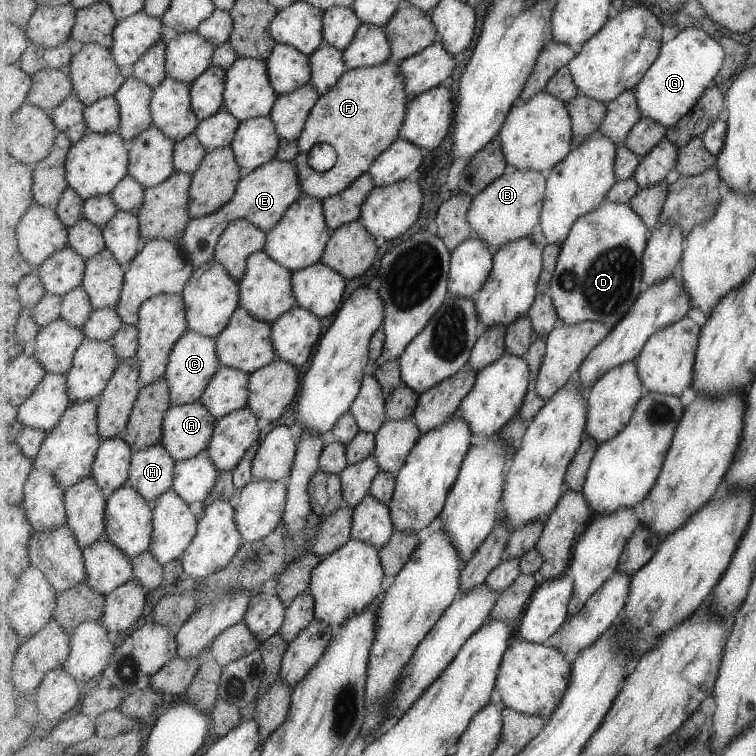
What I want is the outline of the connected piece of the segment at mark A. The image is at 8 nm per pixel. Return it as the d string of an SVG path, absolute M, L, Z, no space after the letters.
M199 400L186 405L172 405L162 431L176 462L202 453L214 437L217 419Z

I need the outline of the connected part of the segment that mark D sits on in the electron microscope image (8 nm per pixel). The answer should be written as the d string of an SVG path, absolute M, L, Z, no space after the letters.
M606 200L599 209L579 218L571 229L570 236L560 248L560 256L549 292L561 323L576 325L587 321L599 321L611 327L619 324L643 294L642 258L652 233L647 223L630 204Z

